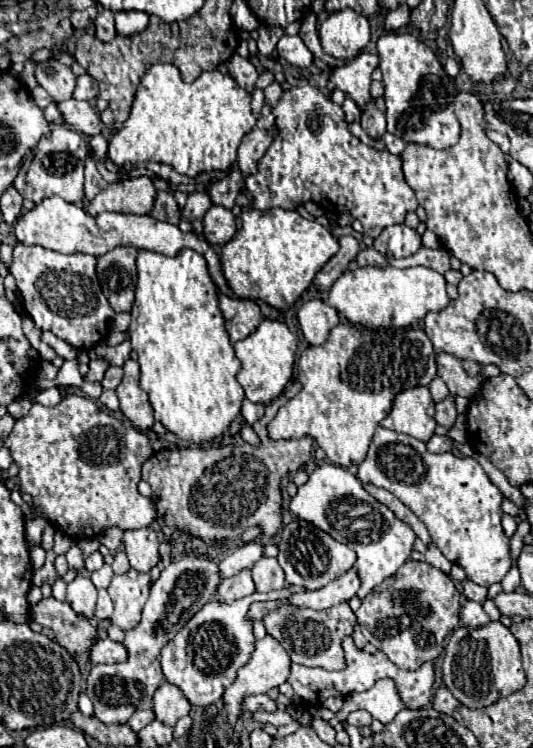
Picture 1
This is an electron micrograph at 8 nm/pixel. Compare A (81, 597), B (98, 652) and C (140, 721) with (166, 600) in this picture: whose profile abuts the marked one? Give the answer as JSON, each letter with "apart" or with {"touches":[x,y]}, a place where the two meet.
{"A":"apart","B":{"touches":[116,662]},"C":{"touches":[138,710]}}

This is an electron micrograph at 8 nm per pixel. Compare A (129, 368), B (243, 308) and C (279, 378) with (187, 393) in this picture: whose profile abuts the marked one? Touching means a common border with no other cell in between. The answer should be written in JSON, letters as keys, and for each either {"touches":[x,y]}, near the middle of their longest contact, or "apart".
{"A":{"touches":[145,391]},"B":{"touches":[224,320]},"C":{"touches":[238,372]}}

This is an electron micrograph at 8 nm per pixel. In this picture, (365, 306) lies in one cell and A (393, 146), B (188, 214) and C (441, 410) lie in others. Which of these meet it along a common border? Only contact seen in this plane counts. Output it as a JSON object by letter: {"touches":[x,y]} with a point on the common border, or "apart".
{"A":"apart","B":"apart","C":"apart"}

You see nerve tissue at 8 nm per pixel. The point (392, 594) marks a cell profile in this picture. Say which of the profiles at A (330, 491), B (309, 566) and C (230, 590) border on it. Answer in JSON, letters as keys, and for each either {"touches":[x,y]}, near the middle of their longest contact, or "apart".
{"A":{"touches":[399,567]},"B":"apart","C":"apart"}

